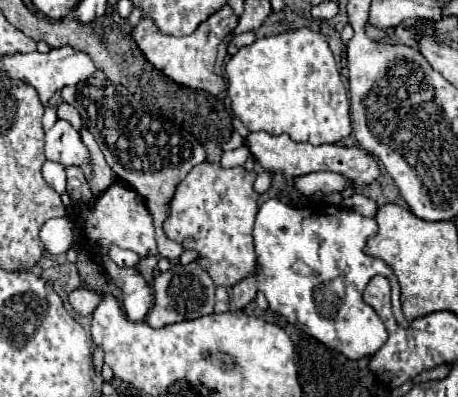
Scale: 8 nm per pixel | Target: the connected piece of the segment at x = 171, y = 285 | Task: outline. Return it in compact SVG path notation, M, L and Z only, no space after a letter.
M177 259L171 261L171 269L161 273L153 283L153 295L155 303L147 315L147 325L153 329L161 329L171 323L181 323L189 319L199 319L203 315L213 313L213 297L215 297L215 285L205 269L197 267L197 263L181 265Z

